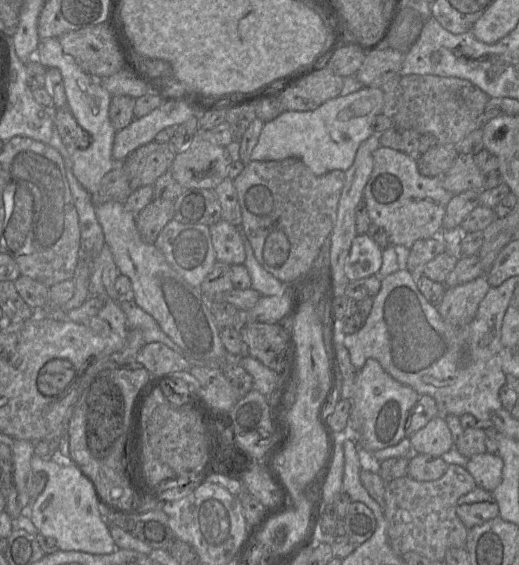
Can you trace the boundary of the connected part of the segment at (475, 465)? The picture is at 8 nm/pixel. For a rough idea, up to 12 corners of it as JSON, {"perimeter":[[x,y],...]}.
{"perimeter":[[484,452],[465,469],[477,487],[492,493],[501,483],[503,460]]}

